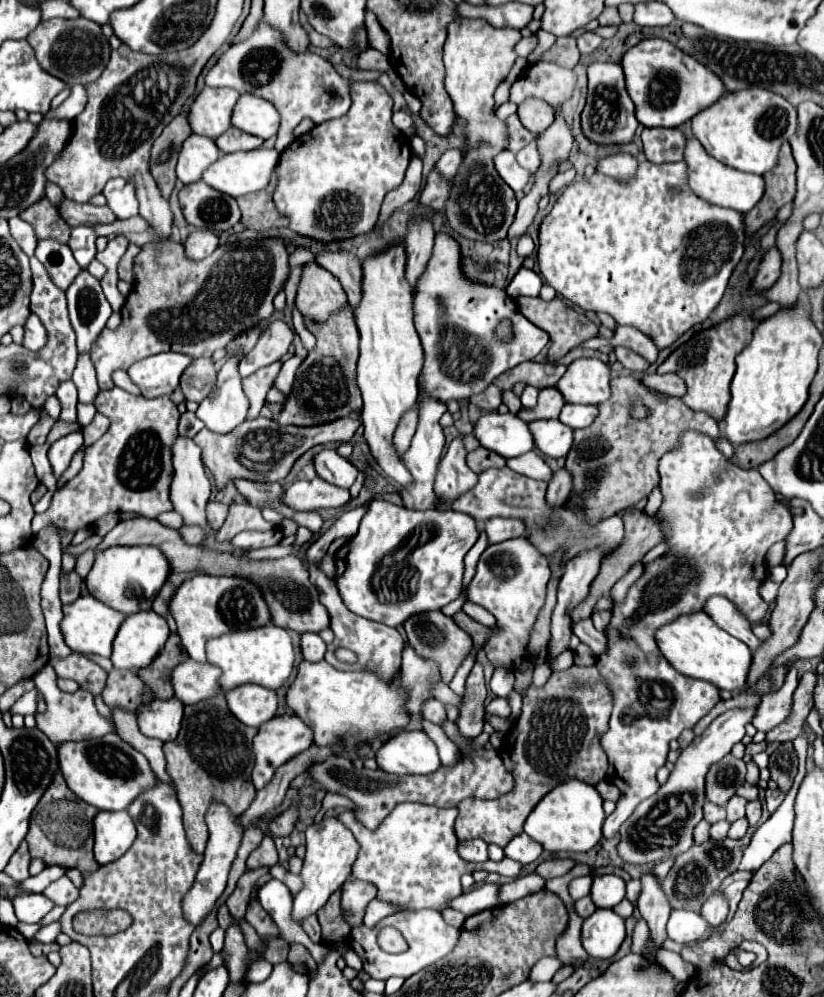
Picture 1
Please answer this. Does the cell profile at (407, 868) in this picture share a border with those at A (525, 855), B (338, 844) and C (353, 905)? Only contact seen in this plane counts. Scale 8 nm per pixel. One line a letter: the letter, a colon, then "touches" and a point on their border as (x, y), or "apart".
A: touches (514, 860)
B: touches (355, 840)
C: touches (369, 882)

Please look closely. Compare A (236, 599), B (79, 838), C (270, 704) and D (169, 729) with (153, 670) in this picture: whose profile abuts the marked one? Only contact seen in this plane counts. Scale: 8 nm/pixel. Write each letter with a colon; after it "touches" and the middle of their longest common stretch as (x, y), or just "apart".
A: touches (181, 644)
B: apart
C: apart
D: touches (164, 698)

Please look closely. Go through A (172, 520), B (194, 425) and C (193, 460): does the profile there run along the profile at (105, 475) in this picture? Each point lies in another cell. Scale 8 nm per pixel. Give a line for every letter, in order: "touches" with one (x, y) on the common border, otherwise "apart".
A: touches (164, 512)
B: touches (177, 424)
C: touches (172, 473)

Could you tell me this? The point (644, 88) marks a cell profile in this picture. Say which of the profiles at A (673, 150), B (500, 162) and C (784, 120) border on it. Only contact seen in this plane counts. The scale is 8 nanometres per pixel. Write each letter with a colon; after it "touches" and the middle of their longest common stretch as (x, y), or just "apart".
A: touches (661, 127)
B: apart
C: touches (708, 106)

